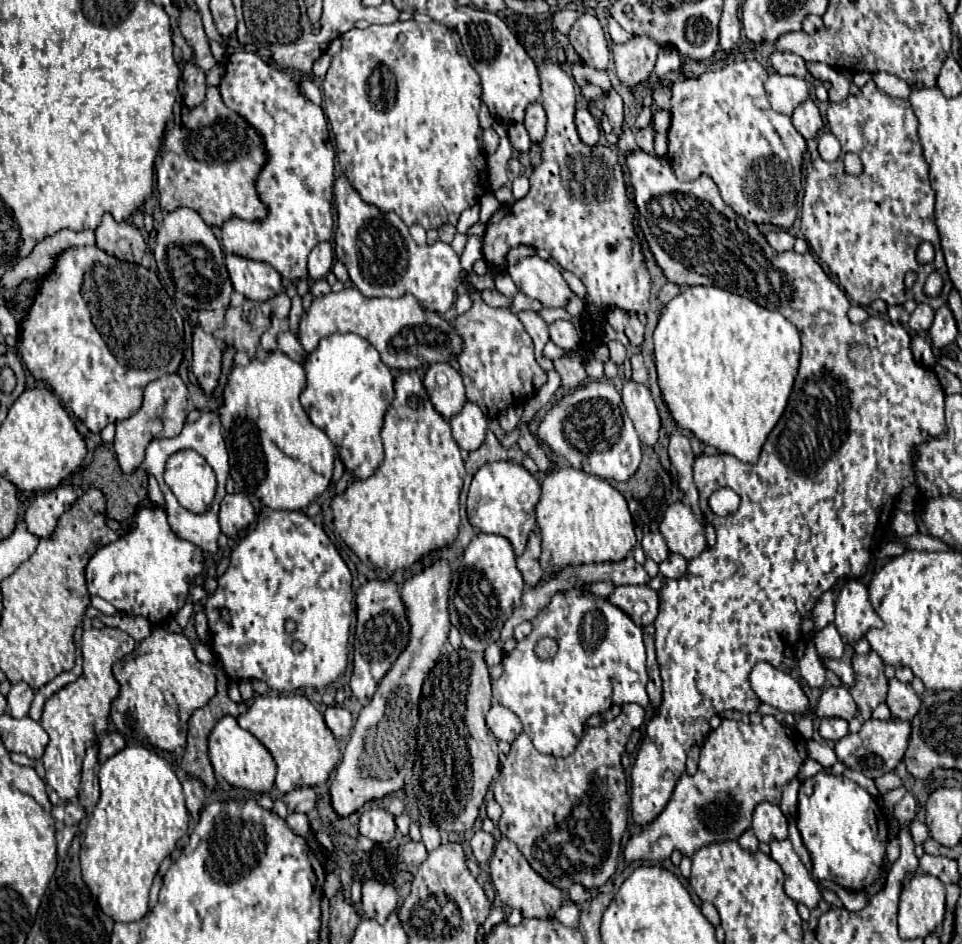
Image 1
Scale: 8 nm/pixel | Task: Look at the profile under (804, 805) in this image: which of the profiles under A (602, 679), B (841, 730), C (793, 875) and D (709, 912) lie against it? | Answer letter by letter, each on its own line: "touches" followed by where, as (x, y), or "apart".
A: apart
B: apart
C: touches (813, 878)
D: apart

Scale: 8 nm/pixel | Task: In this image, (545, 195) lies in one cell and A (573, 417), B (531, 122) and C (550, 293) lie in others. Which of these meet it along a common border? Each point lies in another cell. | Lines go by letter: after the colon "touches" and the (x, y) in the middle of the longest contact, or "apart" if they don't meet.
A: touches (578, 387)
B: touches (546, 120)
C: touches (556, 263)

